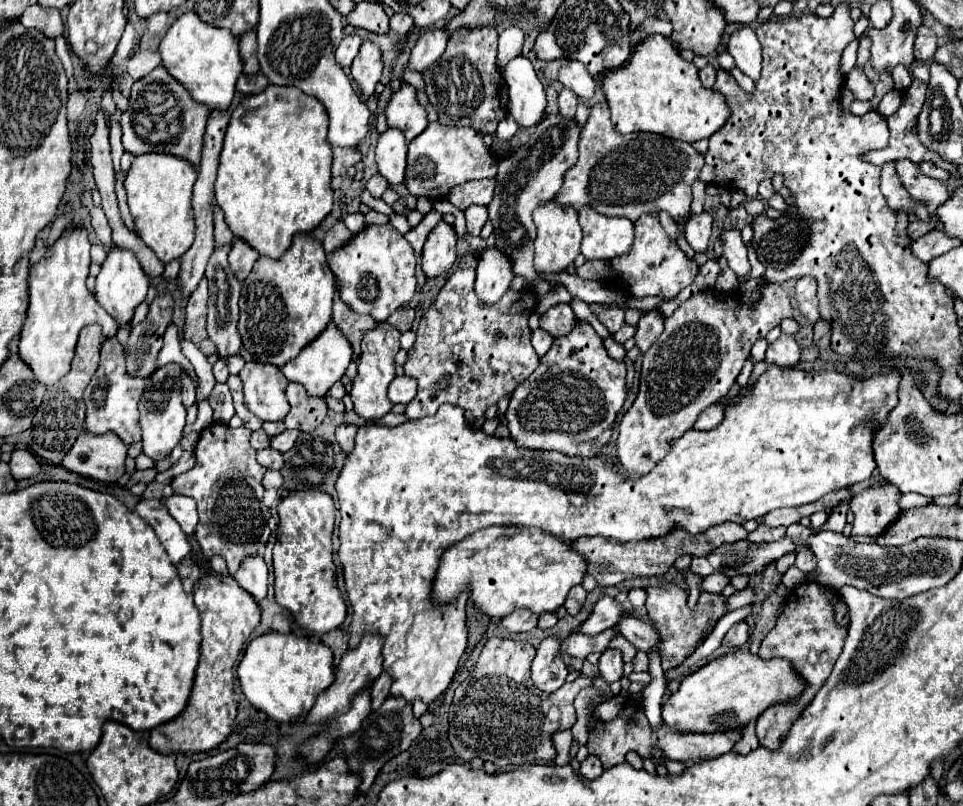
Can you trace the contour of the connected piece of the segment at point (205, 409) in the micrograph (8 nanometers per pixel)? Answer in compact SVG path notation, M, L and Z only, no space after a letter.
M208 399L201 401L198 404L198 415L196 421L191 426L186 426L183 431L183 435L189 432L201 433L206 427L210 426L213 417L213 410L209 404Z

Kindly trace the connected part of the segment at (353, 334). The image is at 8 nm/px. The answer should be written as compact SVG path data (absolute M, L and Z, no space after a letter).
M336 283L336 293L334 293L334 317L332 321L342 329L344 337L352 343L354 347L354 361L358 361L358 355L360 355L360 341L362 341L362 335L370 329L376 327L376 321L372 321L372 317L368 315L360 315L352 309L348 309L348 305L344 305L344 301L340 299L340 287Z

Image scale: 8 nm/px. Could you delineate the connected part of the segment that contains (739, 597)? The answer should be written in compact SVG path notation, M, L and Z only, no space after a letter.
M746 587L746 589L738 591L738 593L734 593L730 597L730 611L732 609L738 609L738 607L744 607L744 605L750 605L752 599L754 599L754 595L756 595L756 589L754 587Z

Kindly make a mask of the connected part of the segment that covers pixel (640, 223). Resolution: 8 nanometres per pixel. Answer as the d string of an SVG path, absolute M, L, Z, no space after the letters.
M642 215L634 223L634 245L630 253L616 257L612 263L612 269L618 273L616 283L620 289L624 289L630 297L646 297L646 295L658 295L674 299L684 287L692 285L698 265L694 259L686 259L684 251L670 241L670 237L664 233L662 225L658 223L656 215Z

